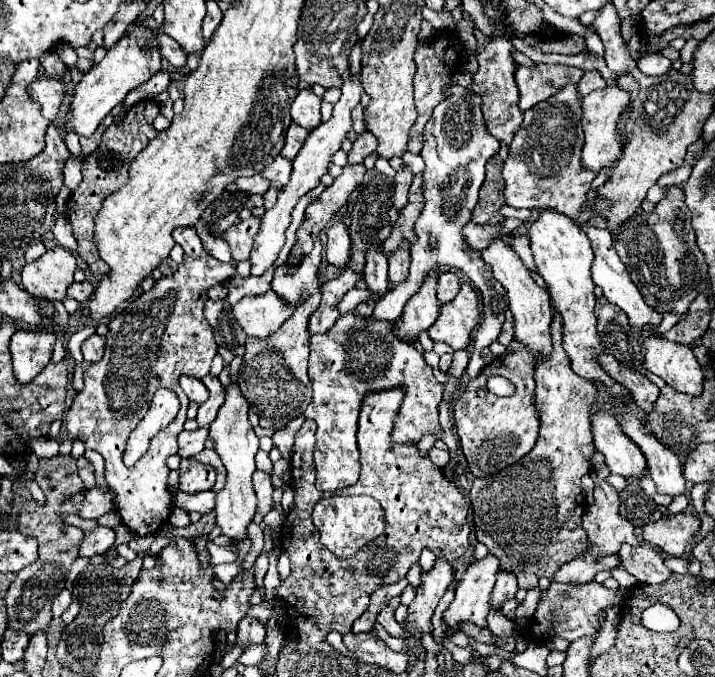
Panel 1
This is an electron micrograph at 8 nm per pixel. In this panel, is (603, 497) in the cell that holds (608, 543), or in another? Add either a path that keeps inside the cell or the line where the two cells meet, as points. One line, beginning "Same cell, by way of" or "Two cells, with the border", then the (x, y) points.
Same cell, by way of (607, 520)

